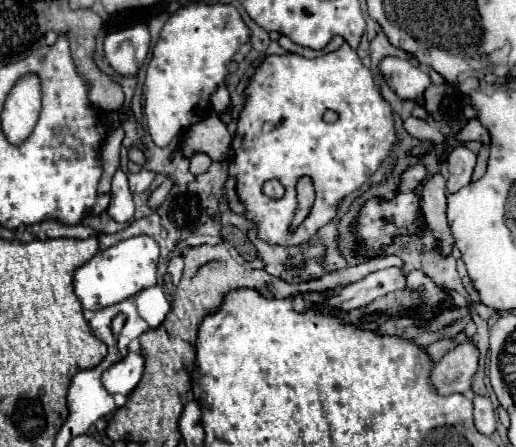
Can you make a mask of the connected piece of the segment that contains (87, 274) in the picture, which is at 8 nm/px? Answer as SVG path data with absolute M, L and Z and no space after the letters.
M148 235L130 237L112 245L106 251L94 255L86 265L82 265L74 275L74 291L84 309L98 311L110 305L116 305L128 297L134 297L138 291L156 285L156 267L158 267L160 247Z

